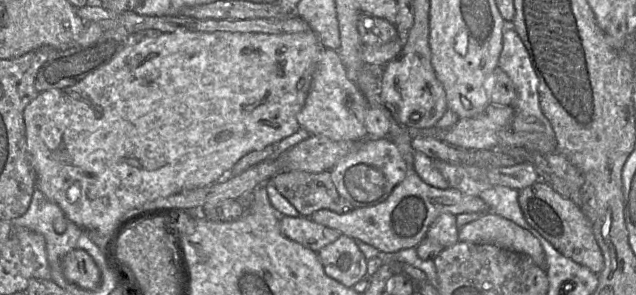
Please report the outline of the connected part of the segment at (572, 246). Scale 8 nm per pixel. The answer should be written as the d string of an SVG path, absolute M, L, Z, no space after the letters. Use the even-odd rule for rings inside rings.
M542 180L520 190L518 203L527 223L558 252L599 275L604 268L603 254L587 217L578 205Z

